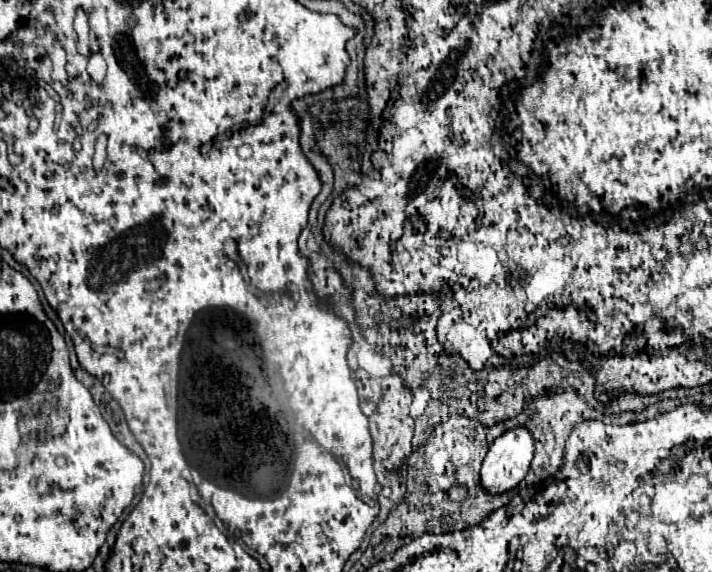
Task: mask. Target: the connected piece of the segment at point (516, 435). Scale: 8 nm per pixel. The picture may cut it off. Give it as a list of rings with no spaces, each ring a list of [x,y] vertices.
[[[517,427],[495,439],[481,465],[481,485],[487,493],[501,495],[517,487],[533,459],[533,437],[529,429]]]

